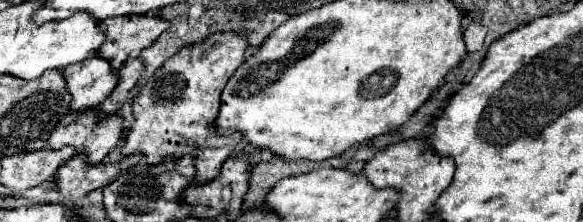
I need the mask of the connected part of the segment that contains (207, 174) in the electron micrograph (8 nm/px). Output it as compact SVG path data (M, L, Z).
M216 32L208 40L182 48L182 52L166 60L134 100L136 124L128 130L124 154L142 152L148 164L160 164L166 158L178 160L178 156L190 154L196 162L196 182L218 176L224 160L234 156L244 142L240 136L218 134L214 122L220 112L220 94L226 82L246 60L246 50L250 48L246 42L248 38L242 32Z

